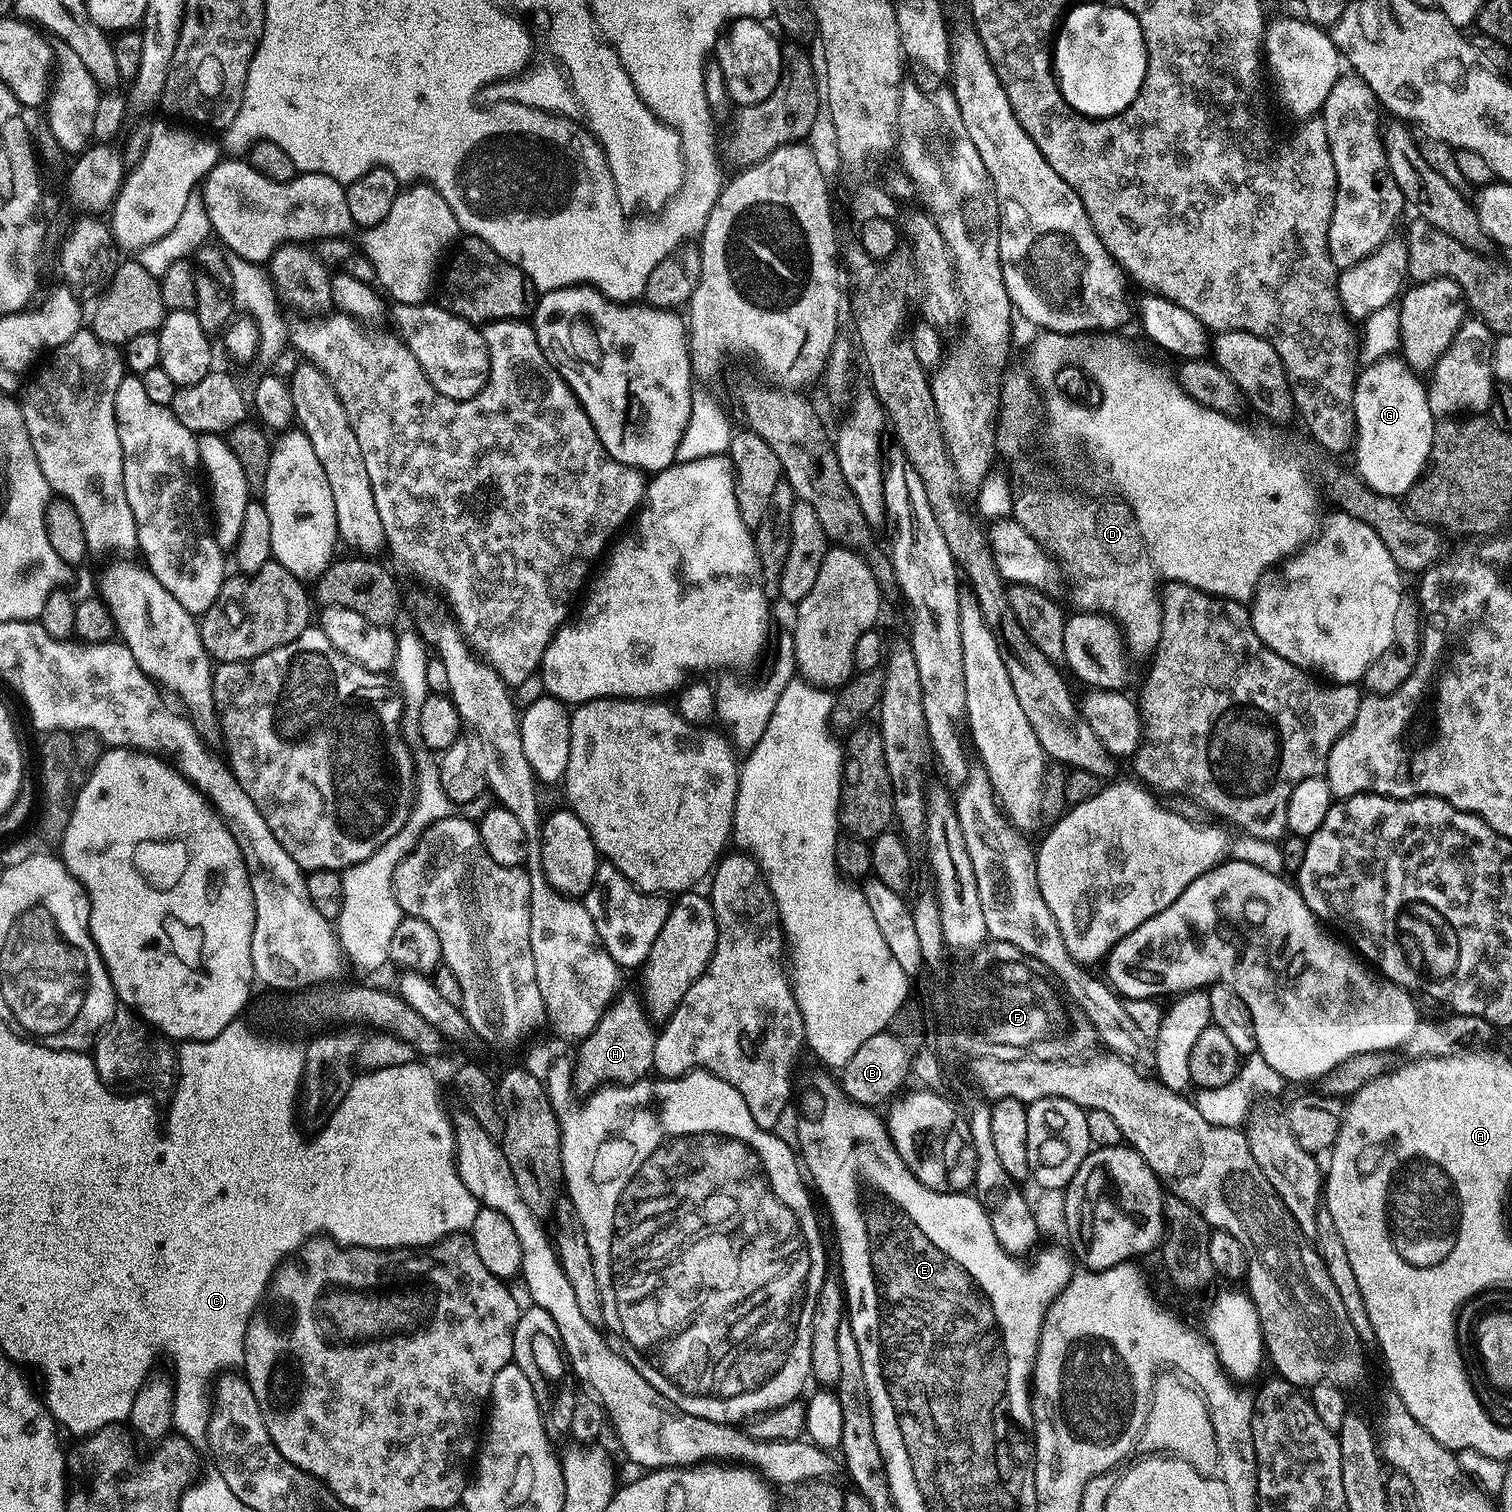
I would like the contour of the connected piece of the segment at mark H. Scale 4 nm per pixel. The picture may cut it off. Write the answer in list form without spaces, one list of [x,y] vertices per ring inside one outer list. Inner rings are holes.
[[[627,990],[621,991],[602,1014],[596,1029],[579,1041],[576,1060],[572,1064],[571,1085],[577,1093],[591,1094],[605,1086],[635,1084],[652,1072],[657,1029],[649,1020],[641,997]]]

